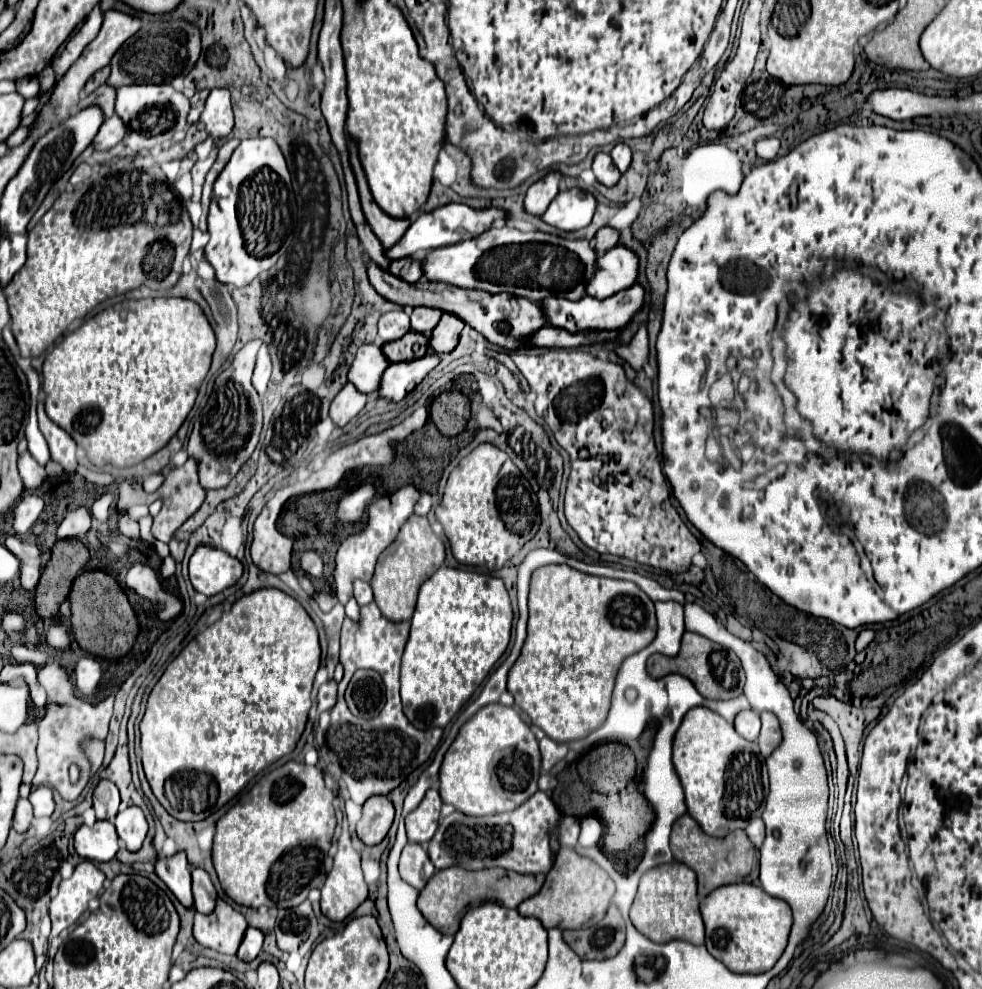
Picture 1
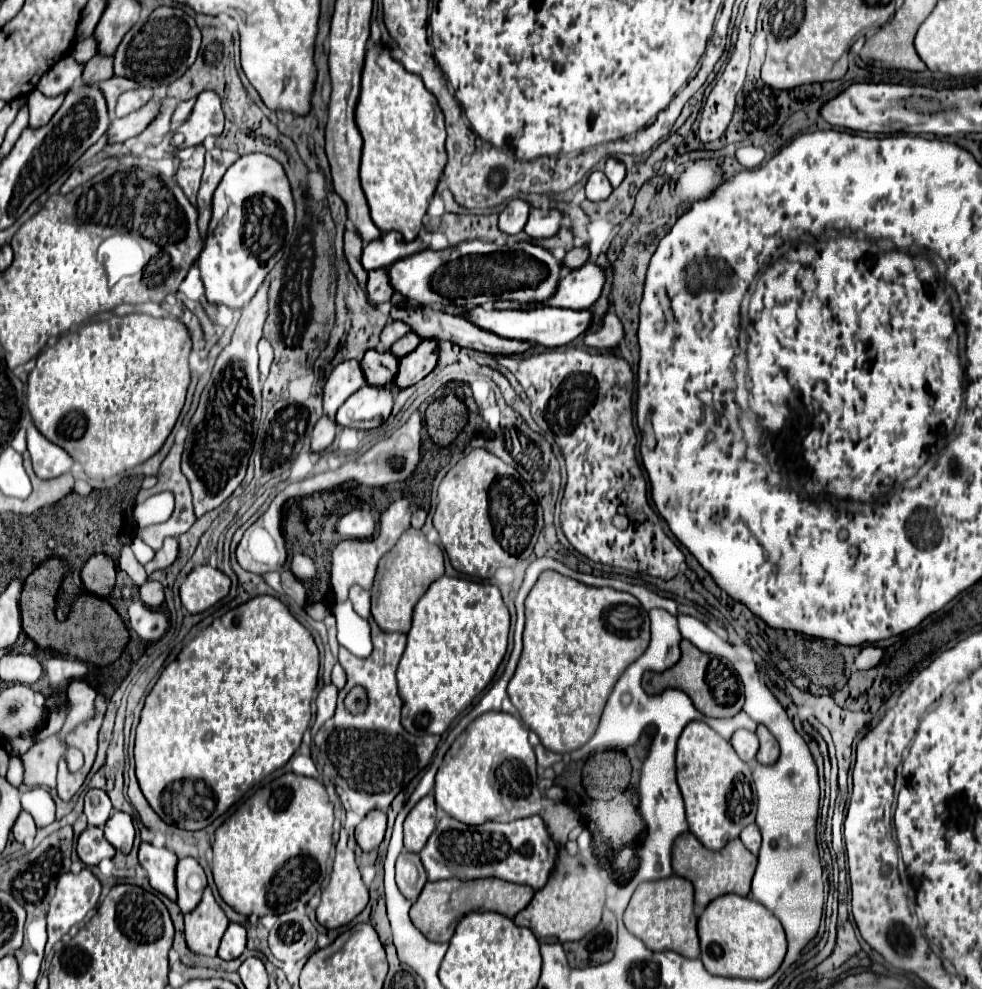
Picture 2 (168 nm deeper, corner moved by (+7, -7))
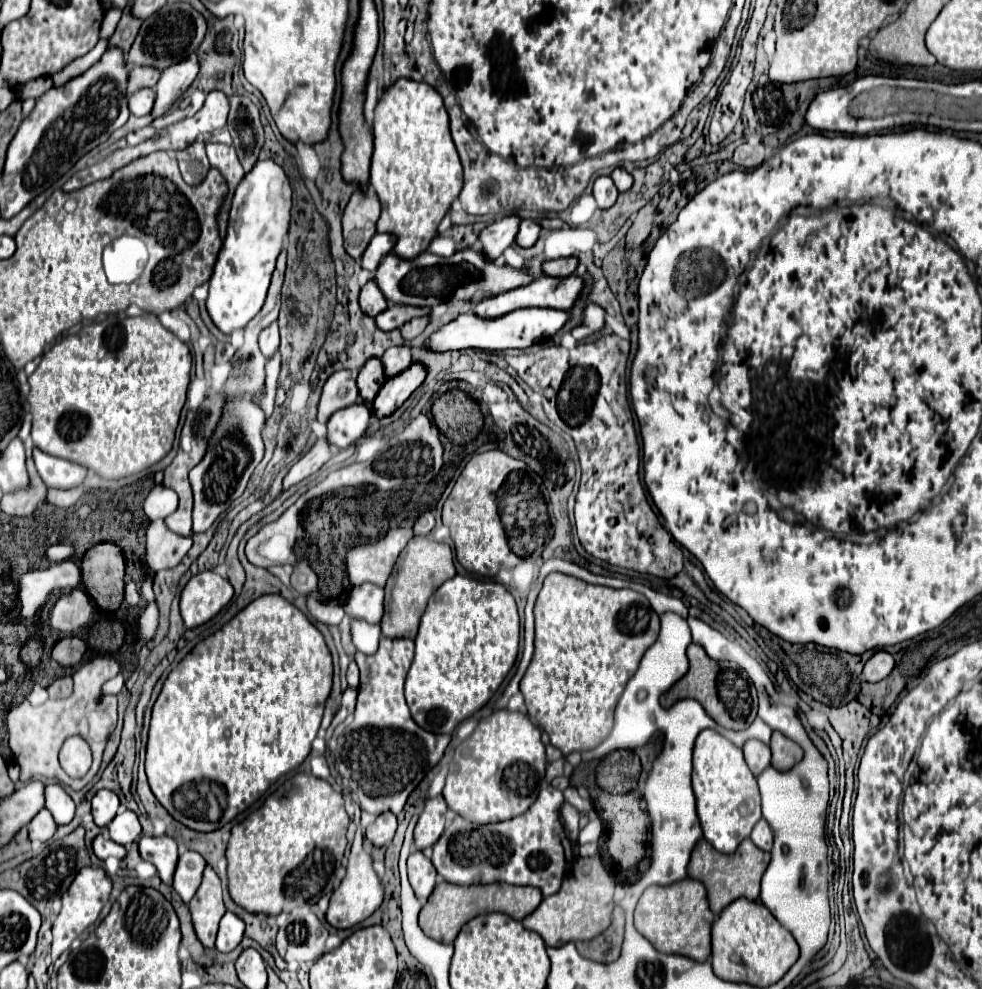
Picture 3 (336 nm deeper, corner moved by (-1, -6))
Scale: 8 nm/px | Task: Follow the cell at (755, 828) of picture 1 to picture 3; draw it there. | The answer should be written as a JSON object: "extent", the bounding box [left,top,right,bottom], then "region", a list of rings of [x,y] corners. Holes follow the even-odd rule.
{"extent":[750,819,772,851],"region":[[[760,819],[750,835],[750,839],[754,841],[756,847],[760,847],[762,851],[770,851],[772,849],[772,829],[768,825],[766,819]]]}

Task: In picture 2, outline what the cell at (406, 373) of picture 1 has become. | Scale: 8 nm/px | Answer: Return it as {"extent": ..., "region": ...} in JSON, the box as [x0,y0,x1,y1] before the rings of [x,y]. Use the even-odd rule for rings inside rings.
{"extent":[336,384,398,430],"region":[[[366,384],[342,404],[342,408],[336,414],[338,424],[358,430],[378,428],[392,414],[392,406],[394,406],[392,396],[396,392],[398,388],[394,386]]]}

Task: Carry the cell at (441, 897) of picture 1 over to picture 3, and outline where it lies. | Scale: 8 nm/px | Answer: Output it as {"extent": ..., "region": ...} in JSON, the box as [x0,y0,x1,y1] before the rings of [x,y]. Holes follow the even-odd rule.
{"extent":[420,881,542,943],"region":[[[438,881],[428,903],[420,911],[420,927],[428,937],[432,937],[440,943],[454,943],[460,927],[466,921],[470,921],[482,913],[502,911],[520,921],[522,917],[530,915],[540,905],[540,901],[542,901],[542,891],[538,891],[536,887],[516,887],[516,885],[508,885],[508,883],[462,887],[462,885],[450,885],[446,881]]]}

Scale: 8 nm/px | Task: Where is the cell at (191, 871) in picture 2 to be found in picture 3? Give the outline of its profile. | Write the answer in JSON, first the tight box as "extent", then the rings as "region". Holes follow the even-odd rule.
{"extent":[172,851,206,903],"region":[[[184,851],[178,857],[172,887],[182,897],[184,903],[190,903],[190,899],[194,897],[194,891],[198,891],[198,883],[202,881],[204,867],[206,867],[206,861],[202,859],[202,855],[194,851]]]}

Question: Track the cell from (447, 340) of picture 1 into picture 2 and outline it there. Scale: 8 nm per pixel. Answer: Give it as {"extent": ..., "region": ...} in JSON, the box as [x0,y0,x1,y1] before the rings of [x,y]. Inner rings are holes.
{"extent":[394,338,438,388],"region":[[[426,338],[422,344],[400,360],[400,372],[394,378],[398,388],[406,388],[428,376],[438,364],[438,340]]]}

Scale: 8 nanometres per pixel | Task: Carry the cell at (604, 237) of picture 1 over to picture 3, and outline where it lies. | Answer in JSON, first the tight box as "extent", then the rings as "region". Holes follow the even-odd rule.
{"extent":[542,257,578,277],"region":[[[564,257],[564,259],[554,259],[554,261],[544,261],[542,263],[542,273],[550,277],[570,277],[578,265],[576,257]]]}

